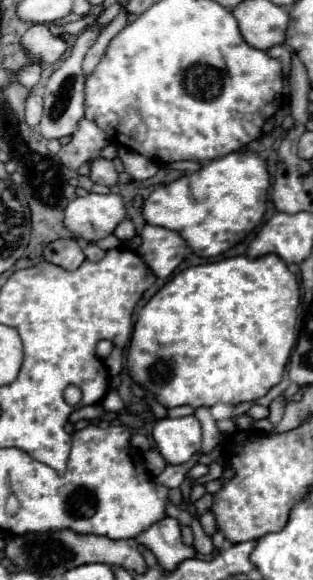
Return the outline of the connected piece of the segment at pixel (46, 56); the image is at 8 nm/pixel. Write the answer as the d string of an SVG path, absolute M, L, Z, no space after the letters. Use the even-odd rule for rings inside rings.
M34 24L24 34L24 48L32 56L32 60L52 64L64 54L66 42L62 40L62 36L52 36L46 24Z

